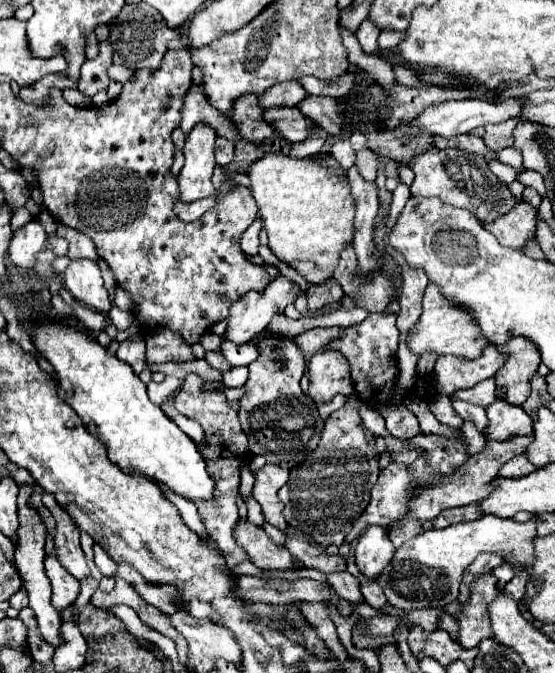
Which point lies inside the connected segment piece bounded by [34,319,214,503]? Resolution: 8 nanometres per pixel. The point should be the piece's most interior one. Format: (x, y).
(107, 395)

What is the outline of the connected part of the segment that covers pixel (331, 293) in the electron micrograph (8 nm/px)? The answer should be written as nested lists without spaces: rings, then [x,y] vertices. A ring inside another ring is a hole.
[[[334,280],[330,285],[310,285],[310,289],[306,291],[306,299],[308,299],[308,309],[316,311],[322,309],[326,303],[339,301],[344,295],[340,284]]]

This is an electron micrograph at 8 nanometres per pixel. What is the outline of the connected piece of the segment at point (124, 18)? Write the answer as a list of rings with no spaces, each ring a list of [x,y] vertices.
[[[138,3],[138,5],[124,5],[120,15],[116,17],[116,23],[112,27],[112,33],[110,33],[110,45],[114,49],[114,55],[112,55],[112,63],[114,65],[124,65],[124,67],[130,67],[130,69],[142,69],[142,67],[148,67],[148,69],[158,69],[160,67],[160,61],[166,53],[166,45],[170,39],[178,39],[180,37],[180,31],[178,29],[170,29],[162,15],[156,11],[156,9],[150,9],[150,5],[146,3]]]

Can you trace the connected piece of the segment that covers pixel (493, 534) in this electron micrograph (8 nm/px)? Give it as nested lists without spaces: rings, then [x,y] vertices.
[[[484,515],[476,521],[468,521],[468,523],[456,523],[444,529],[436,529],[436,527],[428,527],[424,529],[420,535],[404,541],[404,545],[400,549],[396,549],[390,565],[386,565],[386,569],[378,575],[376,583],[384,589],[384,595],[388,599],[388,603],[392,607],[398,609],[424,609],[424,607],[432,607],[432,609],[442,609],[450,603],[456,601],[458,597],[458,587],[462,581],[462,573],[464,569],[476,559],[478,553],[488,551],[488,553],[498,553],[504,559],[512,559],[516,563],[522,565],[530,565],[532,561],[532,539],[536,537],[536,525],[534,521],[528,523],[516,523],[514,519],[500,519],[500,517],[490,517]]]

